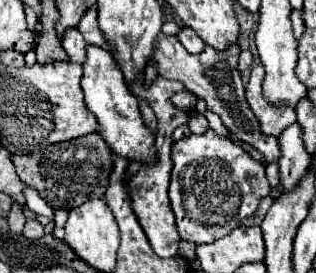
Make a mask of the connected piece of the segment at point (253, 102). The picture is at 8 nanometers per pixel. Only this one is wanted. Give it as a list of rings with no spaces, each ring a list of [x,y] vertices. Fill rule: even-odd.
[[[256,65],[250,75],[250,83],[246,87],[246,99],[256,115],[260,129],[264,135],[274,135],[280,137],[280,133],[296,121],[296,111],[294,109],[274,109],[262,95],[262,77],[264,69],[262,65]]]

